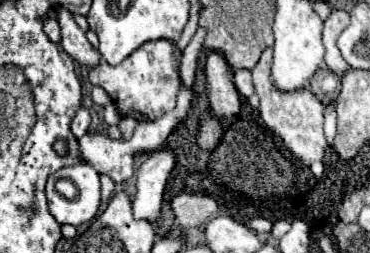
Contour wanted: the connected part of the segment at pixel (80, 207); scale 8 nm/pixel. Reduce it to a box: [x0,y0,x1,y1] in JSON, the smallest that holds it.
[47,163,101,225]

